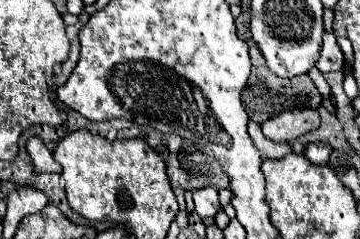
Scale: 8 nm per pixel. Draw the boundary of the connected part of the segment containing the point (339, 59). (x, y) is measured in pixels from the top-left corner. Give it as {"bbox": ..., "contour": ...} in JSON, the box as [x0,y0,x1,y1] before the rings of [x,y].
{"bbox":[316,32,344,72],"contour":[[[324,32],[324,36],[322,36],[322,52],[320,52],[316,66],[320,72],[344,70],[344,54],[332,32]]]}

